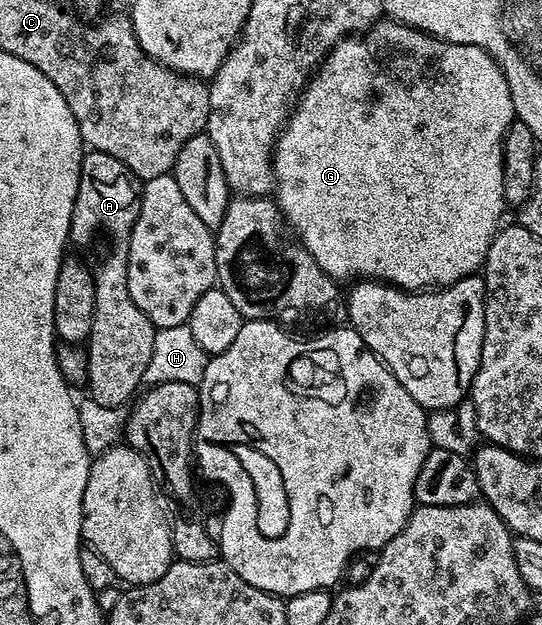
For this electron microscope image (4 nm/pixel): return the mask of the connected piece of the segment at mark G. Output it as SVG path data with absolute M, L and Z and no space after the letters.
M381 18L363 34L345 36L328 51L320 61L314 75L299 93L290 115L284 122L276 147L272 149L272 179L276 207L285 225L296 231L303 251L309 252L327 276L337 282L360 282L374 280L406 292L419 292L446 288L463 276L477 275L488 257L490 242L501 227L500 215L506 211L502 190L502 166L504 165L504 135L513 120L514 102L510 102L510 86L502 70L478 46L451 44L422 32L399 24L397 20Z

